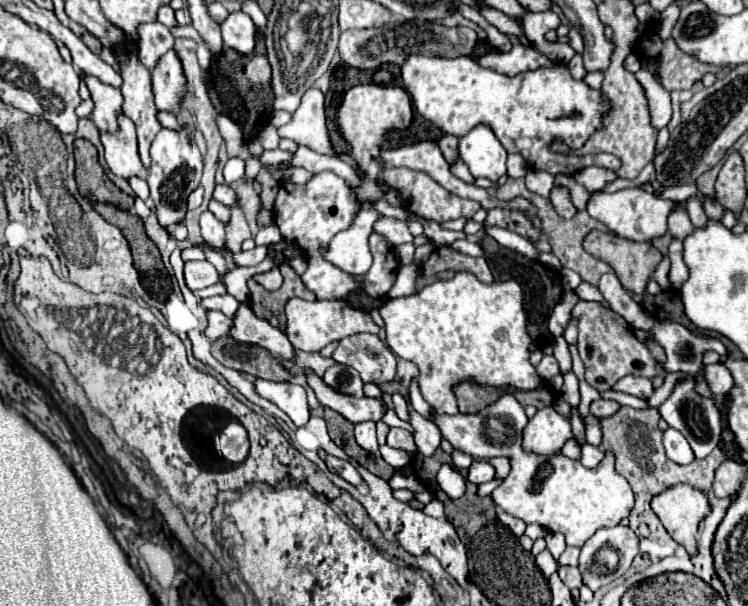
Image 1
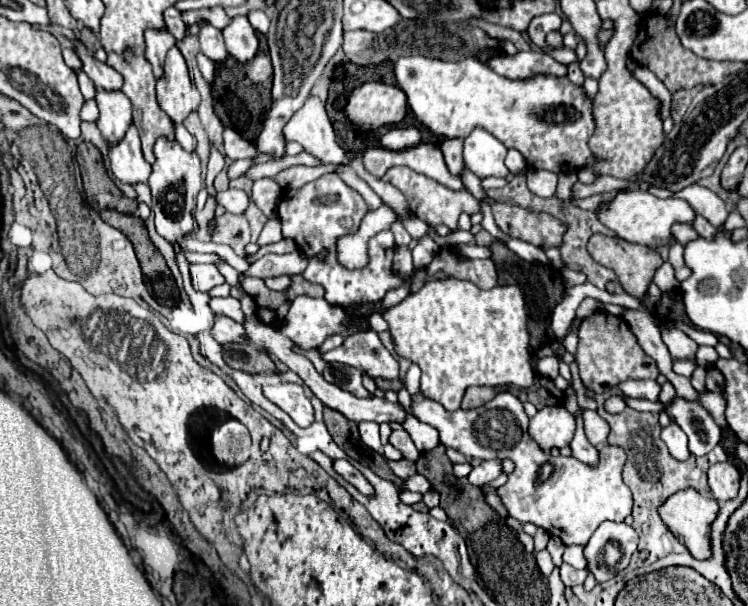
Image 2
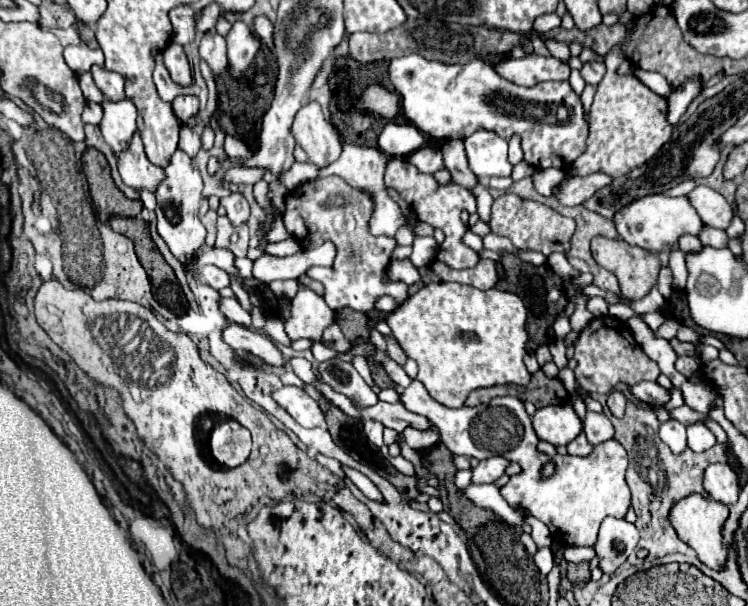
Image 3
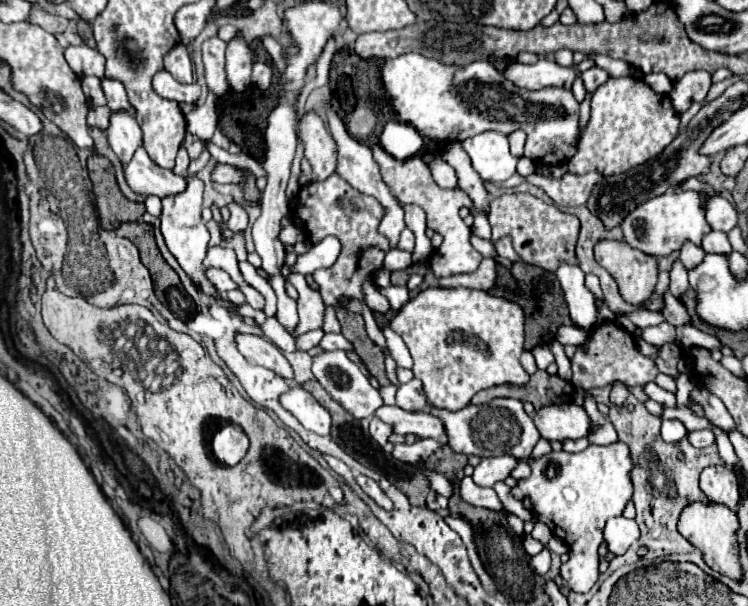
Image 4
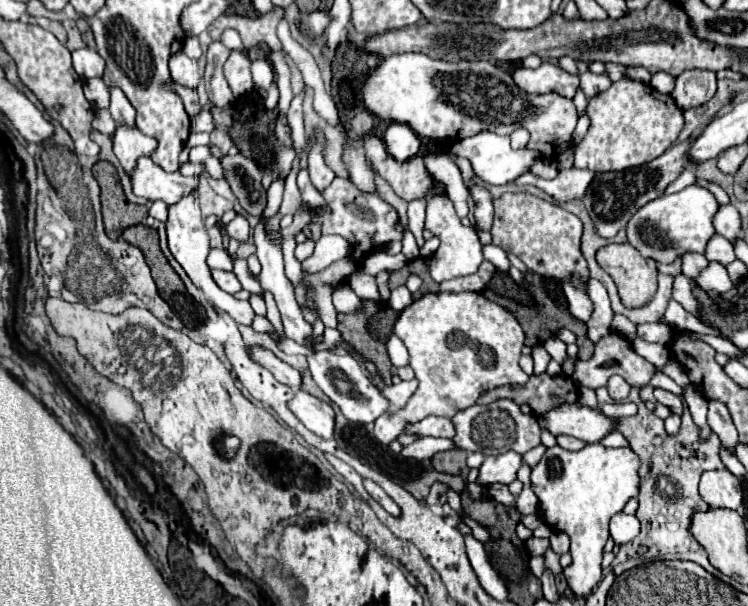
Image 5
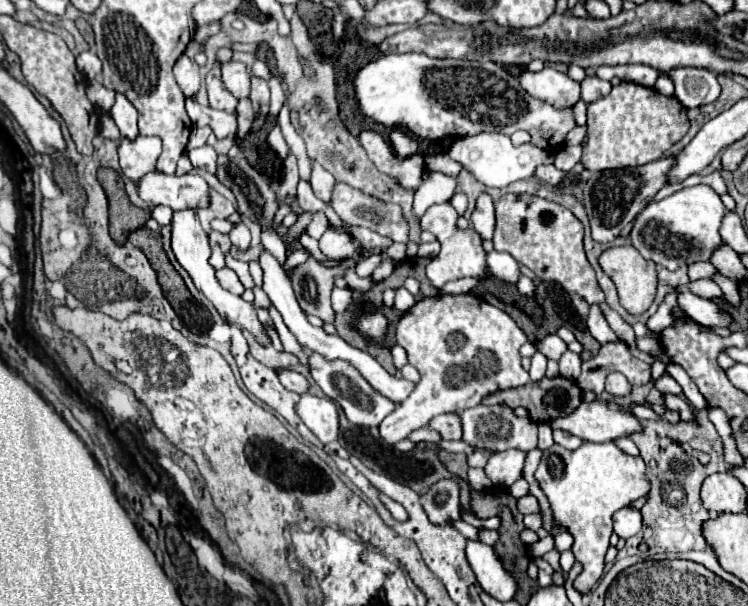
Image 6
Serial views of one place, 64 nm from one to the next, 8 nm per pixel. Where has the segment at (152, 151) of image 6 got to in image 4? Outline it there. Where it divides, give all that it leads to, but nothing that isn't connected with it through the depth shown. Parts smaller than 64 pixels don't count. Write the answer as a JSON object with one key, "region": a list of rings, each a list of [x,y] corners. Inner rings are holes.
{"region":[[[130,112],[112,114],[110,128],[106,130],[106,136],[122,164],[128,164],[128,160],[132,160],[136,148],[144,146],[142,130]]]}

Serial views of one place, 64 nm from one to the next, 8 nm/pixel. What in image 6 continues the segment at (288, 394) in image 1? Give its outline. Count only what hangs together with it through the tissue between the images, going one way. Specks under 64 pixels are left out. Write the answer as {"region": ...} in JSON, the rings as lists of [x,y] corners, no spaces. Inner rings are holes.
{"region":[[[304,394],[300,396],[296,412],[302,418],[302,422],[318,436],[322,444],[328,444],[338,438],[340,422],[338,422],[338,408],[334,400]]]}

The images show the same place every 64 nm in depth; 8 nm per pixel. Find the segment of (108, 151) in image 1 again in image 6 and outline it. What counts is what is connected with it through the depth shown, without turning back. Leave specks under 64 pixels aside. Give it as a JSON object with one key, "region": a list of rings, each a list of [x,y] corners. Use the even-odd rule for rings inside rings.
{"region":[[[152,172],[138,184],[140,198],[150,206],[164,204],[172,210],[200,210],[210,206],[210,186],[202,176],[184,174],[168,176],[162,172]]]}

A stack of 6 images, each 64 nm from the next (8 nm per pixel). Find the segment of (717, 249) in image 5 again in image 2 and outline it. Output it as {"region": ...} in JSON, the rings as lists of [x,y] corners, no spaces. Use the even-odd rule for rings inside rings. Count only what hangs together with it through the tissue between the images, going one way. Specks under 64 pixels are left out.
{"region":[[[696,216],[694,228],[696,228],[696,232],[698,232],[700,236],[704,236],[706,240],[712,240],[712,236],[716,236],[716,232],[718,232],[718,230],[716,230],[712,224],[708,224],[708,220],[704,220],[702,216]]]}

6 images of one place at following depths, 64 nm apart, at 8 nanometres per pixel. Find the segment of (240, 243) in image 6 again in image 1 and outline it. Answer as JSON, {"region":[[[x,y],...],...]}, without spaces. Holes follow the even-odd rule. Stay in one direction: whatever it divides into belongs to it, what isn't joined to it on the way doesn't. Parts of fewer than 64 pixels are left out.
{"region":[[[228,184],[216,186],[216,190],[214,190],[214,200],[222,202],[222,204],[228,206],[228,208],[236,208],[236,206],[238,206],[238,194],[236,194]]]}

